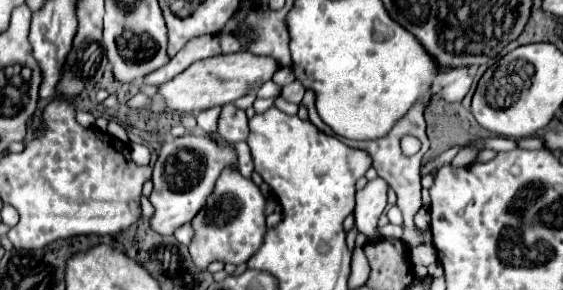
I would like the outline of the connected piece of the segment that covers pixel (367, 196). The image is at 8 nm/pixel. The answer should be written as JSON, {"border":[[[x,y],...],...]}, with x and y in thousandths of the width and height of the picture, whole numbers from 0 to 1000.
{"border":[[[668,614],[632,662],[632,779],[650,814],[650,828],[661,828],[671,800],[671,752],[686,717],[686,655],[686,621]]]}

